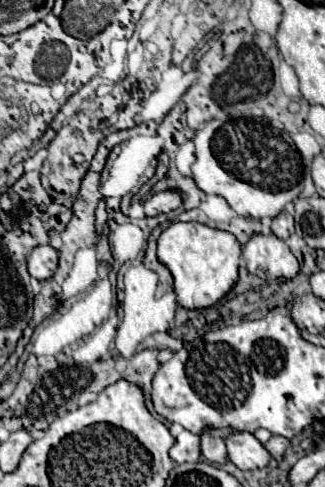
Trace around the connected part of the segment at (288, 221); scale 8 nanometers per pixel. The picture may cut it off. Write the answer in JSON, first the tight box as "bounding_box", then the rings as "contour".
{"bounding_box":[271,211,295,241],"contour":[[[283,211],[279,217],[273,219],[271,231],[273,231],[273,235],[277,235],[279,239],[285,241],[285,239],[291,237],[291,233],[295,231],[295,229],[293,229],[293,217],[291,217],[287,211]]]}

